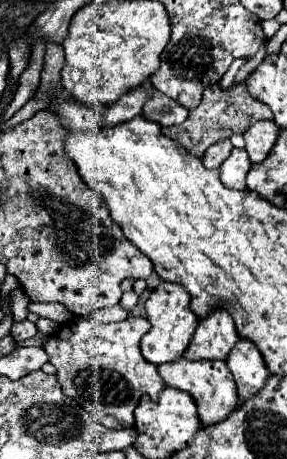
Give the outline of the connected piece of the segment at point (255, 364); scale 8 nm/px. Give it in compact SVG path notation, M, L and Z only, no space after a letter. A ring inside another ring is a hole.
M239 339L237 345L233 347L227 359L227 367L233 373L241 401L247 401L253 395L257 395L269 377L269 371L257 347L245 339Z

